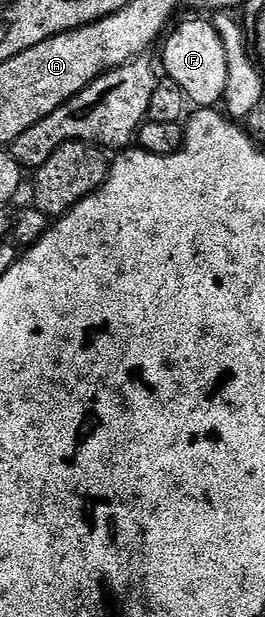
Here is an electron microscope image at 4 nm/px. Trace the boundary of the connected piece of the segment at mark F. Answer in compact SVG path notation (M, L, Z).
M209 20L186 21L174 34L172 33L165 38L166 46L162 49L162 65L166 68L165 76L179 85L185 93L187 102L194 104L195 101L195 106L198 107L217 106L217 101L219 104L226 96L226 84L228 83L228 65L227 60L224 59L224 43L220 35Z

